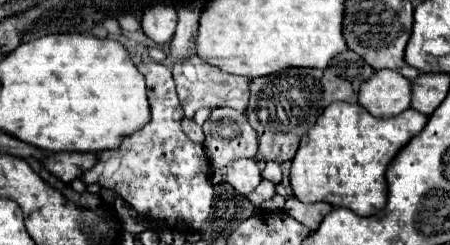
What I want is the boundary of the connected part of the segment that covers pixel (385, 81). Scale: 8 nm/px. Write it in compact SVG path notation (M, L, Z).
M395 70L373 72L373 78L369 78L369 82L365 82L365 86L361 86L359 90L359 104L371 110L371 114L377 118L397 116L411 106L411 82L407 78L401 78L401 74L397 74Z

